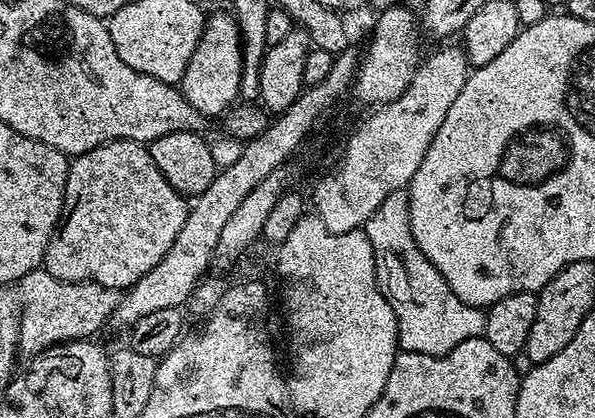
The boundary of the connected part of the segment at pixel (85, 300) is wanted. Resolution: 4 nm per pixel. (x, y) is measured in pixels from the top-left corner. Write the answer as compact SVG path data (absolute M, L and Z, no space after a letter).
M36 269L29 273L25 273L25 277L20 279L17 284L17 290L19 292L19 304L23 306L21 309L21 325L19 326L19 350L24 356L27 354L27 357L38 357L44 353L50 352L52 349L58 348L60 345L74 343L77 339L91 339L92 337L95 337L95 334L102 329L103 325L105 323L107 325L108 321L112 318L121 296L118 290L106 287L105 285L93 282L74 283L73 281L58 280L57 277L51 276L44 269Z

